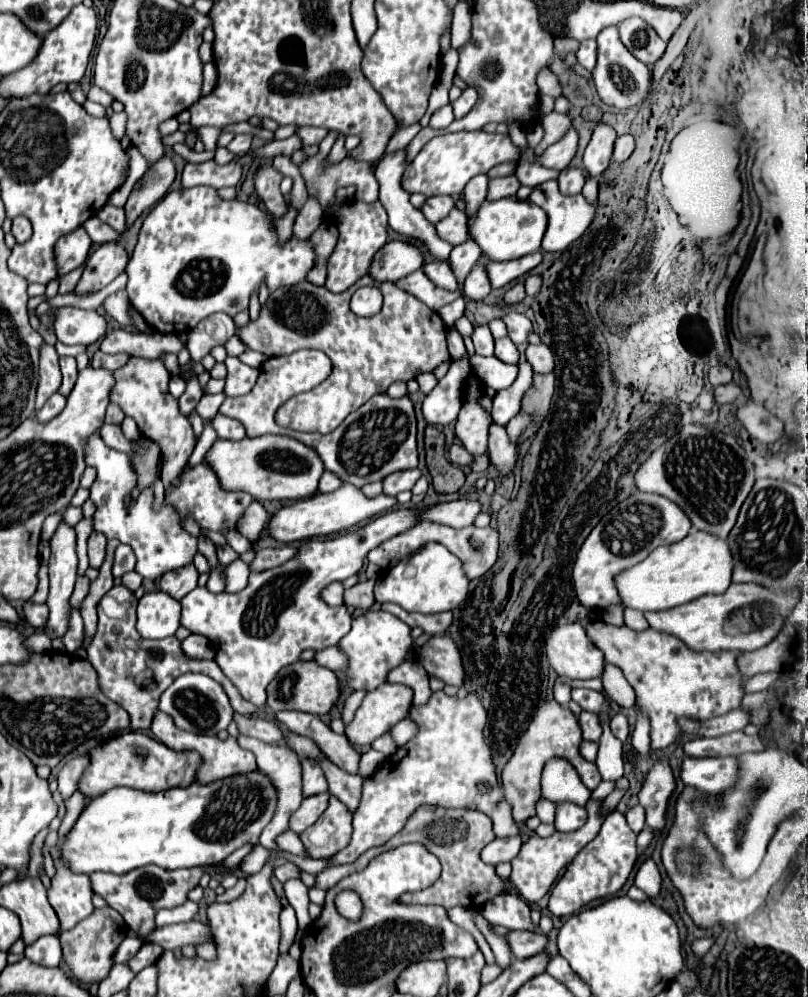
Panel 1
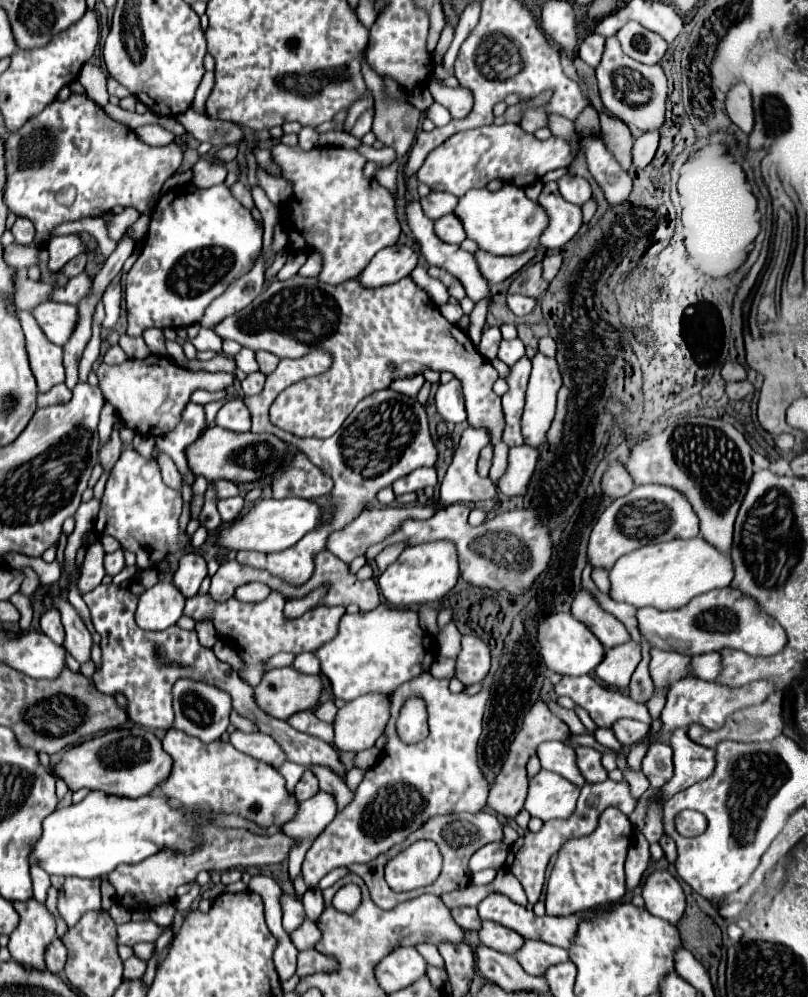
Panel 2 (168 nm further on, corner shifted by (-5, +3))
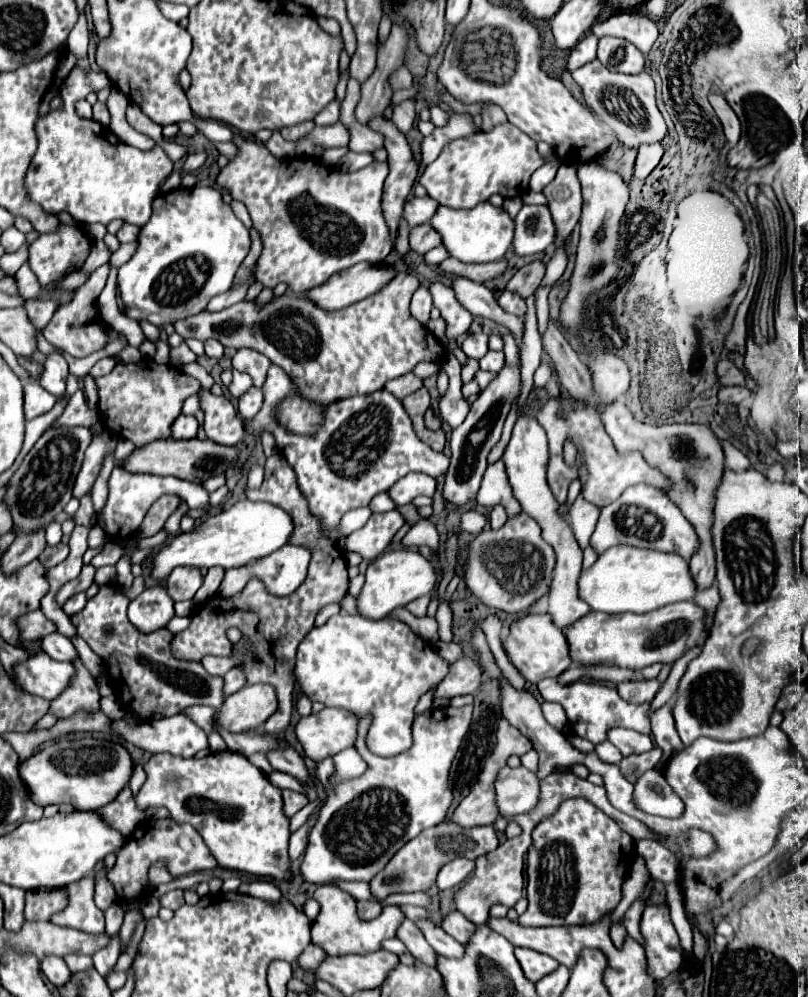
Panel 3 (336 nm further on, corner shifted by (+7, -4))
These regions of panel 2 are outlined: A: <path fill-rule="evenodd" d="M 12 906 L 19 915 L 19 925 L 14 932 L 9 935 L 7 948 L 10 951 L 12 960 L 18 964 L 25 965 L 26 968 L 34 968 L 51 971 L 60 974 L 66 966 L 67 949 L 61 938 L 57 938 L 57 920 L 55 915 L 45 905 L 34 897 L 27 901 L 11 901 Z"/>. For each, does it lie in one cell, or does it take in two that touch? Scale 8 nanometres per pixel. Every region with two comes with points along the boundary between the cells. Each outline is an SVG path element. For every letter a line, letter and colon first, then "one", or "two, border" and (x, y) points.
A: two, border (56, 938), (44, 950), (43, 962), (46, 969)

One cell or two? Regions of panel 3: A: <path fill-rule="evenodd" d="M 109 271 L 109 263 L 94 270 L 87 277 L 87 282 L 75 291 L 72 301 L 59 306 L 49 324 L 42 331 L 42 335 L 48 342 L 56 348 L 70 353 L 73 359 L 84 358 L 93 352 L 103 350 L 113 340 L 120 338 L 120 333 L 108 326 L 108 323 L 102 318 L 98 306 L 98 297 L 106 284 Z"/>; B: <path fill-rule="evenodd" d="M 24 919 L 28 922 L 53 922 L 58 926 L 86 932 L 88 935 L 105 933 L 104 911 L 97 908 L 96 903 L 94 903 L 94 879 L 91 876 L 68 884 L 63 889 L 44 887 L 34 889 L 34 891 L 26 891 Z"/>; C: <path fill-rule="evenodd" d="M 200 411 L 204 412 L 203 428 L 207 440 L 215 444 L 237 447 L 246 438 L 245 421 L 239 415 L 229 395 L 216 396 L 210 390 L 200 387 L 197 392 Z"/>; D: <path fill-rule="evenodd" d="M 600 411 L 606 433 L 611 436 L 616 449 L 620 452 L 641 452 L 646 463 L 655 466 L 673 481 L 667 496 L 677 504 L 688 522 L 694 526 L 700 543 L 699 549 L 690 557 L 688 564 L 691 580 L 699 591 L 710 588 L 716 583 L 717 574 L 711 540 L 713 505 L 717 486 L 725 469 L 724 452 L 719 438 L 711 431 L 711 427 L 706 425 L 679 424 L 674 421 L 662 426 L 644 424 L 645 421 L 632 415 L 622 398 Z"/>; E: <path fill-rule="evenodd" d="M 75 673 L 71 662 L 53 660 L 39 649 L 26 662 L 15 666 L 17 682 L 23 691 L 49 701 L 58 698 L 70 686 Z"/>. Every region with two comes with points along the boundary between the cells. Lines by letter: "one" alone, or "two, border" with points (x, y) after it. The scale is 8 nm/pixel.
A: one
B: two, border (62, 890), (66, 892), (66, 905), (50, 918), (51, 921)
C: one
D: one
E: one

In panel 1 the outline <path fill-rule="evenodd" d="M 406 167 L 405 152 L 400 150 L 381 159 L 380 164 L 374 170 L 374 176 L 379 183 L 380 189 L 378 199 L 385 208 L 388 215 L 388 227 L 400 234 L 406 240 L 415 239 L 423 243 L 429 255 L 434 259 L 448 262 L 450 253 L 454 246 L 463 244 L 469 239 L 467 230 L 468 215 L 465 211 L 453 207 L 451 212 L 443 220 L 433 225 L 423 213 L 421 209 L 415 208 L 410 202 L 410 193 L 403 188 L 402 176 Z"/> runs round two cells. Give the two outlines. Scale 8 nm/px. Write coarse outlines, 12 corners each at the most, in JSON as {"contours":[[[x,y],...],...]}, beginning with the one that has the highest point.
{"contours":[[[405,152],[381,159],[374,170],[388,227],[423,243],[448,262],[453,246],[441,240],[403,188]],[[453,207],[435,224],[441,240],[454,247],[469,239],[465,211]]]}

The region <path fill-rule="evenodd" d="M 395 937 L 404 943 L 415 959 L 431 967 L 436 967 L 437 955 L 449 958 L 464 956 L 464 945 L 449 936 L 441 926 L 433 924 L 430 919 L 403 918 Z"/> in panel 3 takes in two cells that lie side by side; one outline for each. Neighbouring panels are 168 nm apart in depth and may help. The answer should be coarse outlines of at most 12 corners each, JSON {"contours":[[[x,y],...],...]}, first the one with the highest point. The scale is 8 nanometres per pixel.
{"contours":[[[403,918],[396,938],[421,963],[436,967],[437,953],[413,920]],[[430,919],[413,920],[437,955],[464,956],[464,945]]]}

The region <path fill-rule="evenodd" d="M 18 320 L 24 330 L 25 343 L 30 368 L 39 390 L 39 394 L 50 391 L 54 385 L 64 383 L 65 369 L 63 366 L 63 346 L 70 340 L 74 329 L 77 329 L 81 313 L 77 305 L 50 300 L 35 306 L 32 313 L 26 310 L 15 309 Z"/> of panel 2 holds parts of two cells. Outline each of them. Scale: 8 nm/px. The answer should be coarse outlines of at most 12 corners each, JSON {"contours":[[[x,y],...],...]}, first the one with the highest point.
{"contours":[[[50,300],[31,315],[47,340],[64,346],[77,329],[77,305]],[[26,310],[24,330],[39,394],[64,383],[63,346],[47,340]]]}

